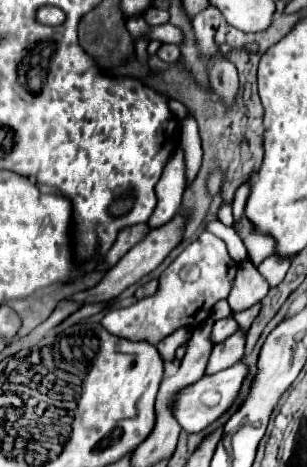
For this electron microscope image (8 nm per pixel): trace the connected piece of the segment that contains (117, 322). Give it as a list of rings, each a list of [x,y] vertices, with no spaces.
[[[203,231],[195,241],[191,241],[183,253],[161,273],[159,291],[151,297],[145,297],[131,307],[109,311],[101,325],[119,337],[127,337],[133,341],[147,339],[149,343],[159,343],[163,337],[173,333],[179,327],[197,327],[209,315],[213,305],[229,295],[233,285],[233,267],[239,265],[231,259],[225,241],[215,237],[209,231]]]

